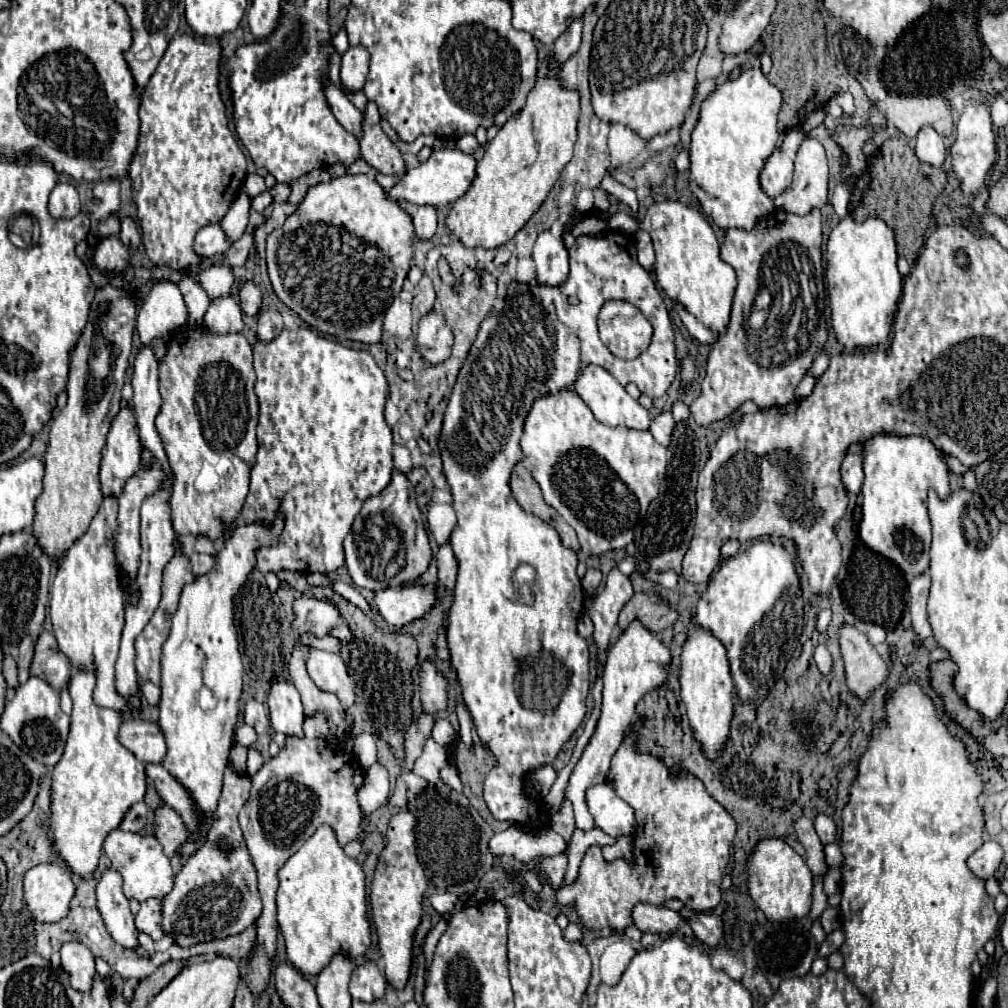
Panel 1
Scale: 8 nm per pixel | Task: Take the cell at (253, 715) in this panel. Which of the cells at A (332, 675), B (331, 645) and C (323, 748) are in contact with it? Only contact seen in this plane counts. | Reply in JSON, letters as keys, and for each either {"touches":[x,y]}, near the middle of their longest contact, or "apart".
{"A":"apart","B":"apart","C":"apart"}

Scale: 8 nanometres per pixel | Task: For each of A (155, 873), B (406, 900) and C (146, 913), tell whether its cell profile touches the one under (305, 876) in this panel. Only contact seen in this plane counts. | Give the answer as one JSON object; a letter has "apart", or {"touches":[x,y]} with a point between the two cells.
{"A":"apart","B":{"touches":[368,907]},"C":"apart"}

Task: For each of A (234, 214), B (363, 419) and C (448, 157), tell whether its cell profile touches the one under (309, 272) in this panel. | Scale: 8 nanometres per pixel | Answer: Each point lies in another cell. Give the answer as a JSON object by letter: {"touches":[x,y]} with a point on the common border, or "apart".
{"A":"apart","B":{"touches":[320,333]},"C":{"touches":[390,198]}}

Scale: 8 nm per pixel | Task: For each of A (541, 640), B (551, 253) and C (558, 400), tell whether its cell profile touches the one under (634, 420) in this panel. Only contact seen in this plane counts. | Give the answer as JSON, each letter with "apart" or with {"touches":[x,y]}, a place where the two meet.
{"A":{"touches":[604,369]},"B":"apart","C":{"touches":[601,421]}}

